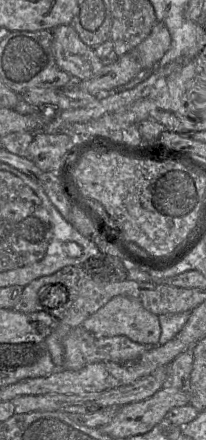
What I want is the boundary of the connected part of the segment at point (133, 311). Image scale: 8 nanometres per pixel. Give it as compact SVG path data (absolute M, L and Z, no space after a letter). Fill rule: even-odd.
M124 295L113 297L80 326L96 336L126 336L145 346L158 345L161 335L159 317Z

